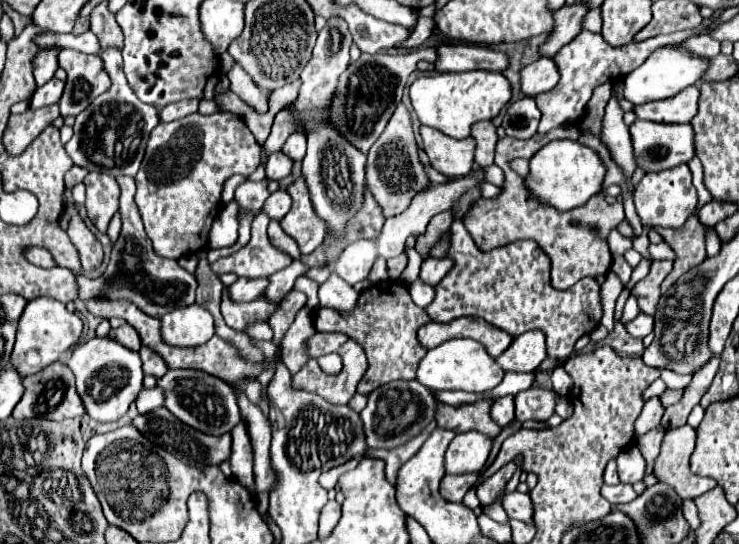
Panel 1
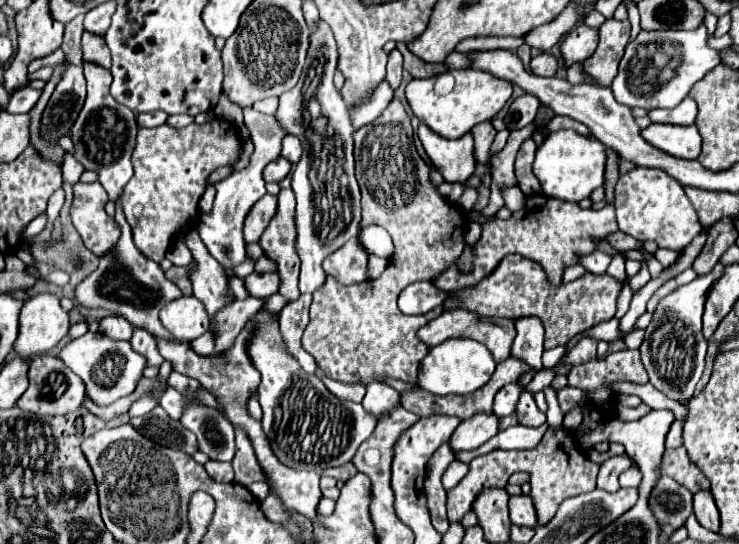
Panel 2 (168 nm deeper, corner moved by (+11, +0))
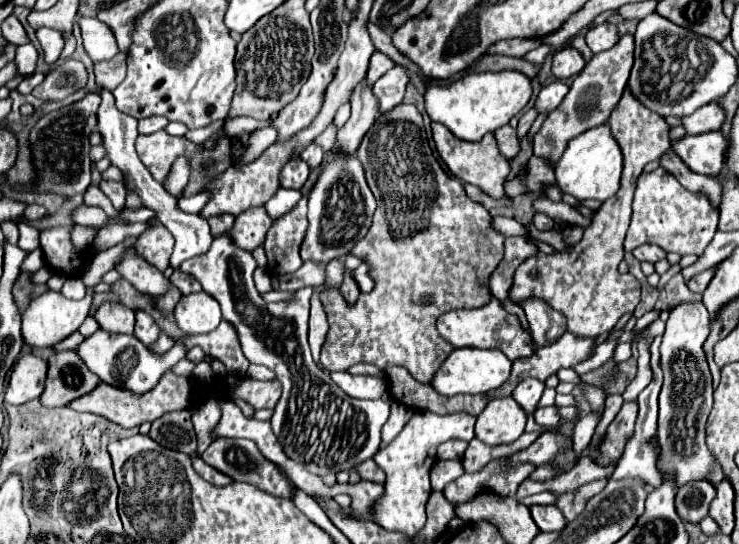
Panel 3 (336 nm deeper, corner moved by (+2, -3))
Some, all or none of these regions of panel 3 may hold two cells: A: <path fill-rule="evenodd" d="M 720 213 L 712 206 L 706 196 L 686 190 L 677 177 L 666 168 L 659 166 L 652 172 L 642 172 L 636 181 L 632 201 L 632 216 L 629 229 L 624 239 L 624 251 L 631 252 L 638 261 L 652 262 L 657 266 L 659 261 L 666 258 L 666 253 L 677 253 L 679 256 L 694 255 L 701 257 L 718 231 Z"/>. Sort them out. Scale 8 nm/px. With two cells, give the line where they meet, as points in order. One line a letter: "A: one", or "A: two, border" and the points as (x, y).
A: two, border (631, 252), (643, 243), (653, 243), (660, 246), (666, 252)

